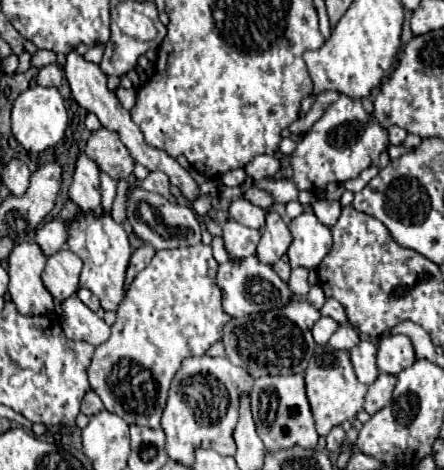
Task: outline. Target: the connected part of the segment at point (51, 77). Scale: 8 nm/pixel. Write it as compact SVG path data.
M58 64L40 68L38 74L36 74L36 84L40 84L40 86L56 86L58 88L62 84L62 68Z

